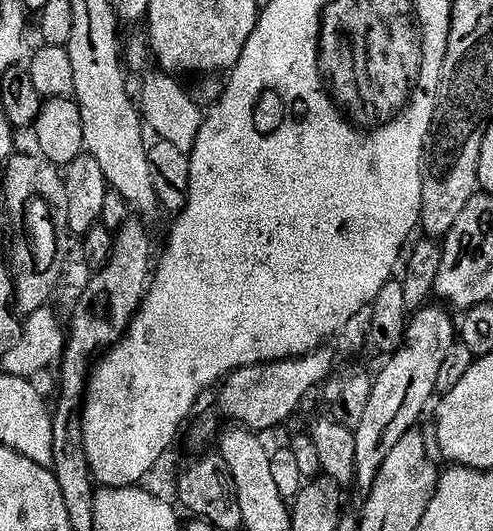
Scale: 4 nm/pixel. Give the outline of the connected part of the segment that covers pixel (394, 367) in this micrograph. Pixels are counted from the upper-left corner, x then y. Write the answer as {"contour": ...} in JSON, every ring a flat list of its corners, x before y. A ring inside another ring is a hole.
{"contour":[[434,303,427,304,409,318,406,340,396,352,389,354,387,361,390,362,374,377,368,408,353,429,356,439,354,485,362,491,369,491,372,483,376,483,376,475,380,473,380,467,384,465,384,459,388,459,392,447,396,447,396,443,400,443,400,439,417,426,414,424,421,419,430,396,435,396,436,375,444,364,444,355,448,355,448,347,456,344,455,318,453,321,445,308,437,307,442,308]]}

